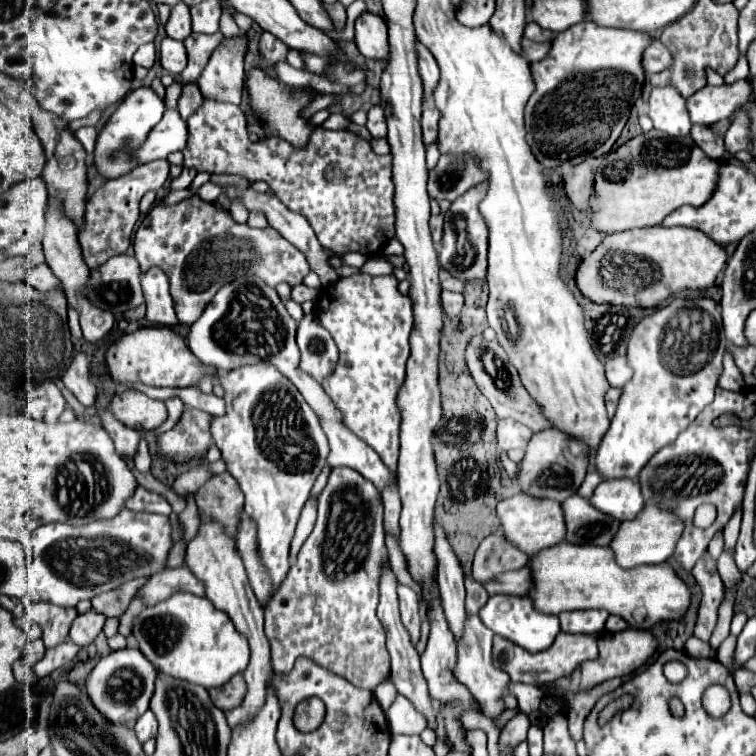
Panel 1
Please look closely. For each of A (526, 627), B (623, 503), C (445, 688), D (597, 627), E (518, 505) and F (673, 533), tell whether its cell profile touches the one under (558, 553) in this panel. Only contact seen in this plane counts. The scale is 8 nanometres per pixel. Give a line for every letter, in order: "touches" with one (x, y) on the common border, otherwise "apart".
A: touches (538, 608)
B: apart
C: apart
D: touches (586, 609)
E: touches (548, 547)
F: touches (631, 567)

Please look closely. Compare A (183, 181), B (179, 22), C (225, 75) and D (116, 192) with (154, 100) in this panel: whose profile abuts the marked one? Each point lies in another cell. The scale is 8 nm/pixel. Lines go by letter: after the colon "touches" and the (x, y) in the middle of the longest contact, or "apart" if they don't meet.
A: apart
B: apart
C: apart
D: touches (120, 175)

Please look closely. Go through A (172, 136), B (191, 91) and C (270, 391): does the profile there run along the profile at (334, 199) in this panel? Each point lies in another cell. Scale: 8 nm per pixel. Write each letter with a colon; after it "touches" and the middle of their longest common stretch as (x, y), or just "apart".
A: touches (187, 135)
B: touches (196, 110)
C: apart

